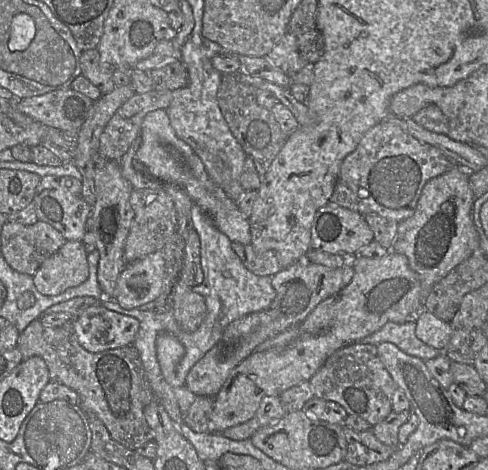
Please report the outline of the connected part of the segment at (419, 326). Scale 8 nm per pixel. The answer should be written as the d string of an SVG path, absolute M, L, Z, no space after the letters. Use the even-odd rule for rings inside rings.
M423 310L417 316L415 333L428 346L444 351L451 339L452 327L449 322Z

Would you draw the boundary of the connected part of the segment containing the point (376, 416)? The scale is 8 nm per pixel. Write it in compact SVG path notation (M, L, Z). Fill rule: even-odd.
M352 343L331 354L309 383L314 396L341 405L348 415L356 415L374 426L392 411L392 396L397 385L381 361L377 346Z

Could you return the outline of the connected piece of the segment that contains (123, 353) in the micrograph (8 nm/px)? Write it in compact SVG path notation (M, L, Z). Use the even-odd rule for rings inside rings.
M39 318L33 320L20 333L17 348L23 360L33 356L41 357L48 367L51 382L74 390L83 411L94 414L113 440L130 450L136 450L153 440L144 409L155 398L145 378L139 353L132 344L91 353L79 344L73 328L73 319L62 326L50 327L43 325Z

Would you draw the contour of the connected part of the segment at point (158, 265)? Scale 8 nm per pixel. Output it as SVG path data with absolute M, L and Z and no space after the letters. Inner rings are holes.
M162 251L150 253L126 264L117 278L113 299L124 309L134 309L152 302L161 293L164 276Z

